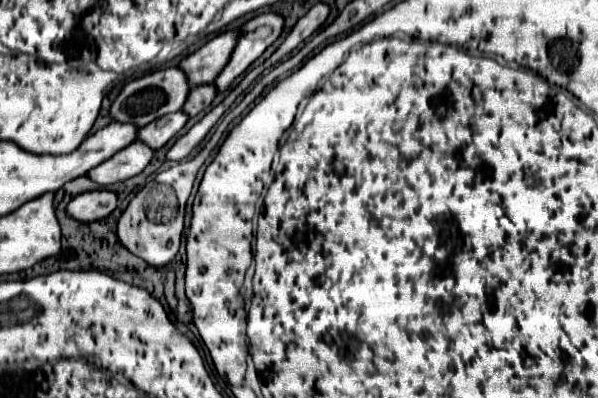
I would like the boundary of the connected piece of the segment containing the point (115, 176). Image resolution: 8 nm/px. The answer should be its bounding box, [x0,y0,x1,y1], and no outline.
[89,142,153,186]

